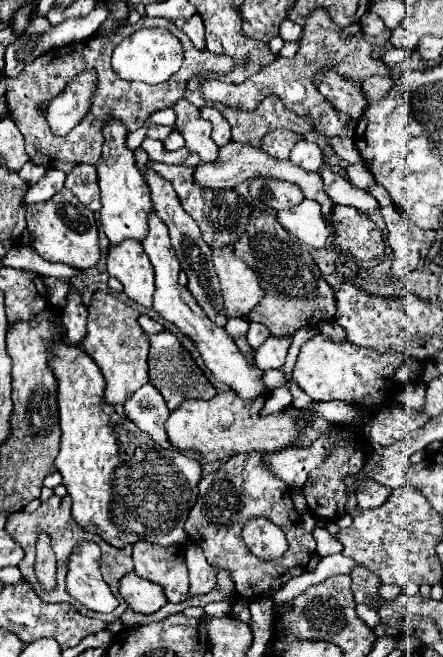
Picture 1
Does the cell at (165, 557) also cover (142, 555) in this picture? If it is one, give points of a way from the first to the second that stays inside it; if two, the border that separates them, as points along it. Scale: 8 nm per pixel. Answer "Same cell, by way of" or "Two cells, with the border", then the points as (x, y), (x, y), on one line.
Same cell, by way of (153, 552)

